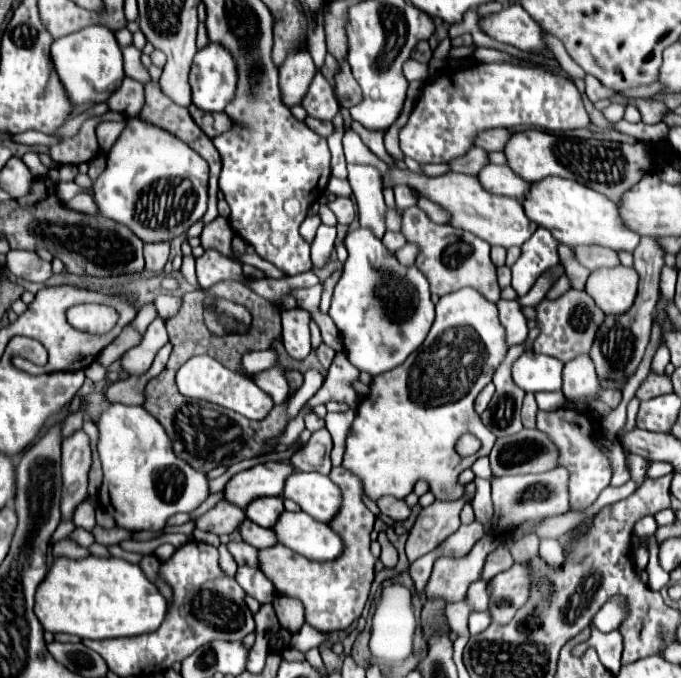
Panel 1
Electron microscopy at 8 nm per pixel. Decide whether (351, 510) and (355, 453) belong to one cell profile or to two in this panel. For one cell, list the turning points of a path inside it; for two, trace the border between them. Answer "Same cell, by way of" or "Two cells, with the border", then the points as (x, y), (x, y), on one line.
Two cells, with the border (341, 466), (345, 467), (348, 471), (355, 473), (362, 480), (365, 494)

